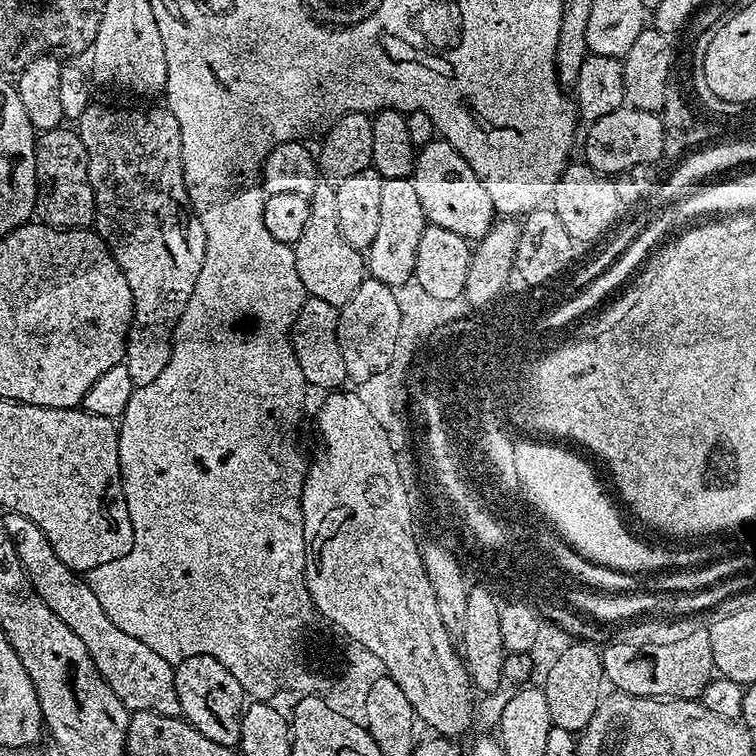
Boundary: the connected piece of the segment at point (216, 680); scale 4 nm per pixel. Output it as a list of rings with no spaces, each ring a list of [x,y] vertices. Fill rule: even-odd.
[[[195,656],[186,658],[186,662],[175,665],[176,673],[174,674],[174,690],[178,690],[178,702],[180,703],[180,716],[191,724],[198,734],[206,734],[210,742],[218,742],[218,746],[227,748],[236,748],[240,742],[242,734],[242,714],[246,707],[246,697],[242,686],[238,686],[238,678],[218,662],[218,658],[209,656]]]

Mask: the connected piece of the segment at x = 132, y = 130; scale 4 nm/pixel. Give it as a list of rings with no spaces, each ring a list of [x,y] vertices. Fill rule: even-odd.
[[[99,102],[88,105],[88,109],[84,111],[78,122],[78,131],[82,138],[82,146],[86,146],[90,186],[94,190],[94,202],[96,203],[94,231],[96,235],[104,239],[105,246],[111,250],[122,274],[126,274],[126,283],[130,285],[132,325],[128,331],[128,341],[124,347],[122,363],[126,366],[126,370],[130,370],[133,385],[141,388],[154,382],[154,378],[158,378],[158,374],[162,374],[162,370],[166,370],[166,362],[170,362],[172,339],[176,333],[178,318],[182,318],[182,310],[186,310],[186,302],[190,302],[190,294],[194,294],[194,282],[198,282],[198,273],[202,271],[202,258],[206,254],[206,234],[202,230],[202,222],[198,222],[196,213],[192,211],[192,206],[188,203],[188,191],[182,170],[182,134],[178,130],[178,118],[174,118],[174,114],[167,106],[160,106],[160,108],[107,108],[106,105],[99,104]]]

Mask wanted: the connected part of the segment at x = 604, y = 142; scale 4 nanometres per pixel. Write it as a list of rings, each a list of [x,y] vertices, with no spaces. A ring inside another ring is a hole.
[[[625,106],[598,118],[587,125],[588,137],[584,140],[583,163],[604,176],[617,177],[639,164],[656,164],[665,155],[664,120],[655,112]]]

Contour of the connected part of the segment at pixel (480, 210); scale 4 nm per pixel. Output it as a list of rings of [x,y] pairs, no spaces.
[[[434,139],[418,149],[410,178],[422,201],[425,221],[431,226],[442,226],[442,230],[450,230],[463,240],[479,242],[498,219],[486,186],[482,186],[478,174],[470,170],[470,162],[466,162],[466,158],[462,158],[462,154],[458,154],[458,150],[454,150],[446,139]]]

